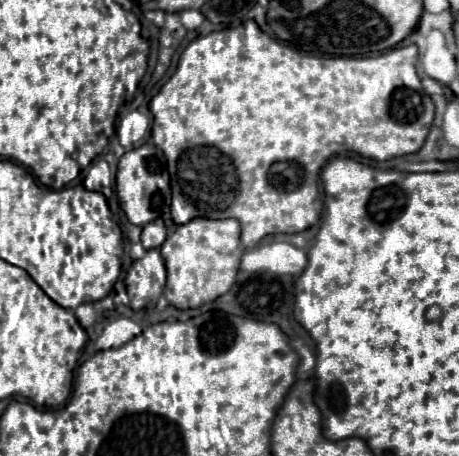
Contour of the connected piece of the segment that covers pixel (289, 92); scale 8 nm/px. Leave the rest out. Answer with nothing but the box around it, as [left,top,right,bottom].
[150,20,434,248]

